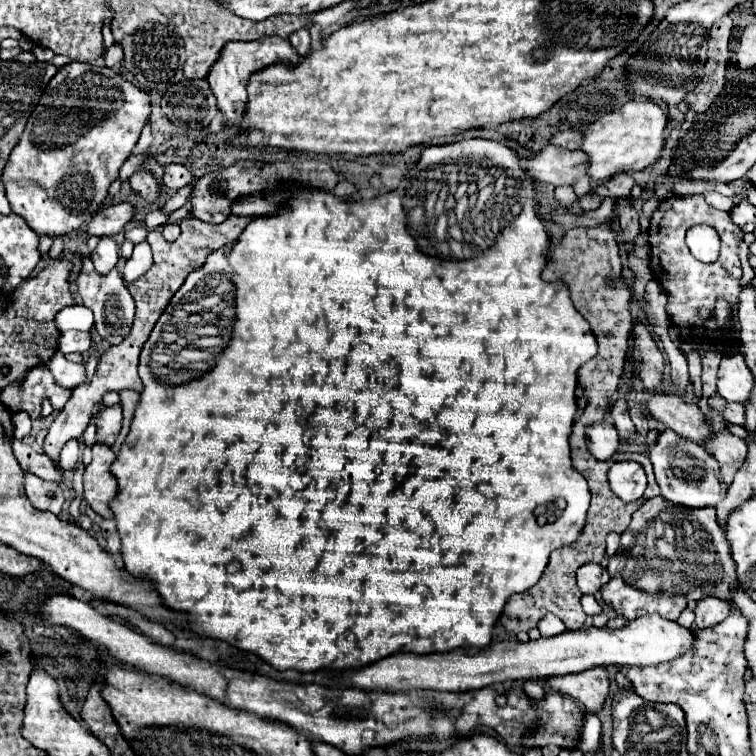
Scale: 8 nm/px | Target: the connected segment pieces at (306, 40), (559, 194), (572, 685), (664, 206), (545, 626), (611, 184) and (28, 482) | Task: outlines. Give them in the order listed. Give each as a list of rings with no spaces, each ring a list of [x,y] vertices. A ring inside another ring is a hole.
[[[302,28],[298,32],[294,32],[290,36],[290,42],[292,46],[298,50],[300,56],[306,56],[310,52],[310,34],[308,34],[308,28]]]
[[[560,186],[560,188],[556,188],[556,200],[558,200],[558,204],[560,204],[562,208],[570,208],[576,198],[578,198],[578,196],[576,196],[576,192],[574,192],[570,186]]]
[[[606,668],[584,670],[582,674],[570,674],[570,676],[566,674],[566,678],[548,678],[542,684],[550,690],[558,690],[566,696],[580,700],[588,708],[588,712],[596,712],[608,694]]]
[[[702,194],[696,196],[672,196],[660,202],[658,210],[650,218],[648,228],[648,244],[650,244],[650,270],[654,280],[662,286],[668,302],[666,312],[680,332],[682,342],[702,344],[704,336],[712,334],[706,328],[706,322],[716,314],[718,298],[724,298],[730,308],[734,308],[738,298],[738,284],[742,278],[742,266],[738,256],[738,246],[744,242],[744,232],[732,222],[730,212],[722,212],[712,208]],[[694,224],[708,224],[718,230],[722,238],[722,252],[716,262],[704,264],[696,260],[688,246],[684,244],[686,230]]]
[[[546,614],[540,622],[538,622],[538,630],[542,636],[556,636],[556,634],[562,634],[566,630],[564,622],[554,616],[554,614]]]
[[[618,174],[604,184],[594,186],[592,192],[596,192],[600,198],[620,198],[620,196],[630,196],[630,190],[634,186],[634,178],[630,174]]]
[[[26,472],[24,474],[24,492],[26,492],[26,496],[28,496],[28,500],[32,502],[34,508],[54,512],[56,516],[62,514],[64,492],[58,484],[42,480],[32,472]]]

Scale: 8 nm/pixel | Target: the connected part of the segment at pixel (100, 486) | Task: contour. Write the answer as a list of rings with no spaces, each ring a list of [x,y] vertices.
[[[106,444],[92,446],[92,462],[84,470],[84,498],[102,518],[112,518],[110,502],[116,498],[116,478],[110,472],[116,454]]]

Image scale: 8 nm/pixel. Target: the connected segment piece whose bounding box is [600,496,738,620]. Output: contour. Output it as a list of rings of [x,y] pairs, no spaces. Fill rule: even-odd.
[[[662,496],[646,500],[646,504],[642,504],[640,510],[634,512],[626,532],[622,532],[618,554],[614,554],[608,562],[608,572],[612,577],[600,590],[602,599],[626,620],[650,614],[650,610],[658,606],[658,596],[648,594],[628,582],[634,582],[638,574],[642,574],[642,570],[658,568],[660,582],[664,586],[668,582],[664,578],[664,568],[660,566],[664,566],[666,570],[674,570],[674,574],[682,574],[682,578],[684,574],[688,574],[688,586],[716,586],[718,582],[722,582],[722,596],[730,600],[730,586],[738,582],[734,578],[736,566],[730,556],[724,532],[716,522],[716,508],[674,506]]]

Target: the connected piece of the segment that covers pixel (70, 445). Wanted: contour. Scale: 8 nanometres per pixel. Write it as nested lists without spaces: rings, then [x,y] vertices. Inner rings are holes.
[[[80,440],[66,442],[66,446],[62,448],[62,454],[60,454],[60,466],[64,470],[72,470],[72,468],[76,468],[78,458],[80,458]]]

